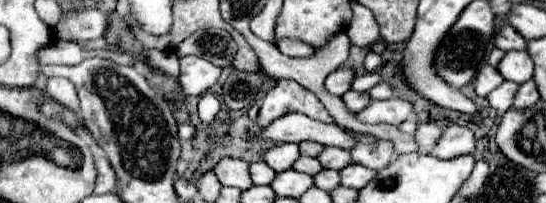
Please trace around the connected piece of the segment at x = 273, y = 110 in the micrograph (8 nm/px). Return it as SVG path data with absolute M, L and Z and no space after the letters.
M277 80L275 88L267 92L261 104L257 126L265 130L273 122L273 118L281 118L283 114L289 114L289 112L301 112L315 120L331 122L331 116L327 116L327 110L309 90L305 90L295 80Z

